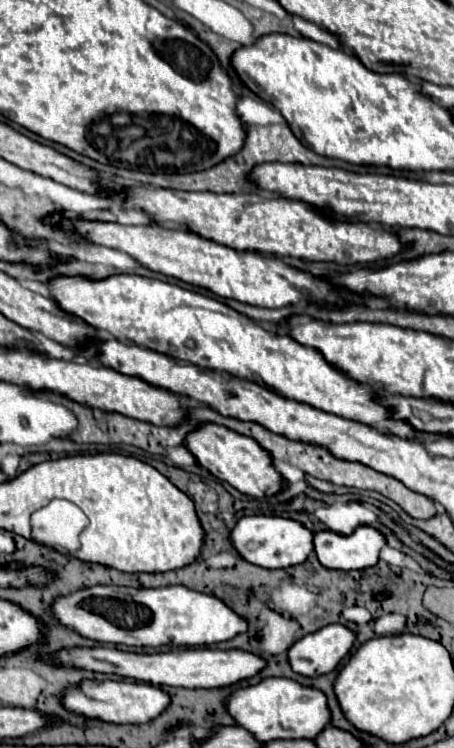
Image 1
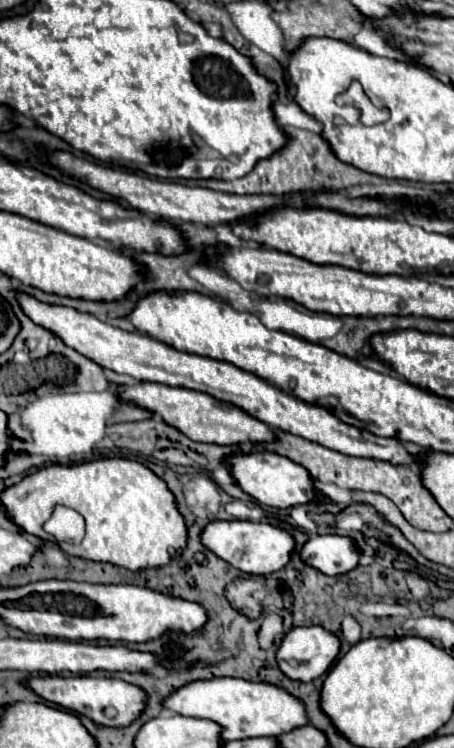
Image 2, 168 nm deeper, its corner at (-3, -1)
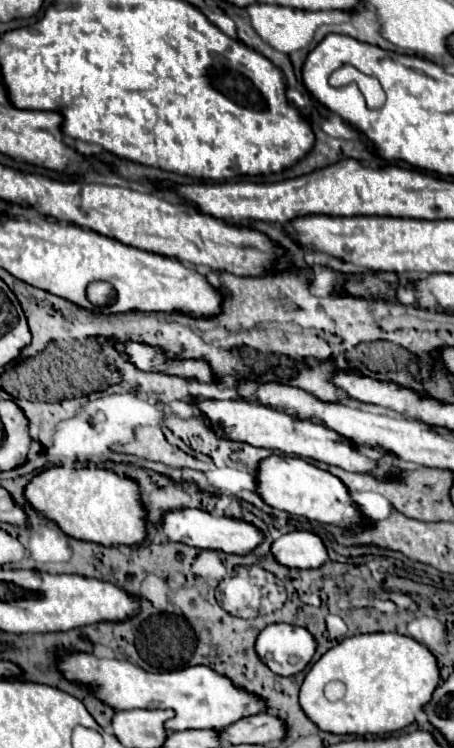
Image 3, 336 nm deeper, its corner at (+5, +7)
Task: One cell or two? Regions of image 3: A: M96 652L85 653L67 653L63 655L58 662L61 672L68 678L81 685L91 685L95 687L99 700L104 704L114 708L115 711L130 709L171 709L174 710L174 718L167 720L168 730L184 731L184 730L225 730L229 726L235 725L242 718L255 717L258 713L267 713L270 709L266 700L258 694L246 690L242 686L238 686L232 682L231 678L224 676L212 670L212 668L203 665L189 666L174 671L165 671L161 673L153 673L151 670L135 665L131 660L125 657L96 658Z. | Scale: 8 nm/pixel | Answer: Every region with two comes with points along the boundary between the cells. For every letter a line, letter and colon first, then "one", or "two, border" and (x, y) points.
A: one

